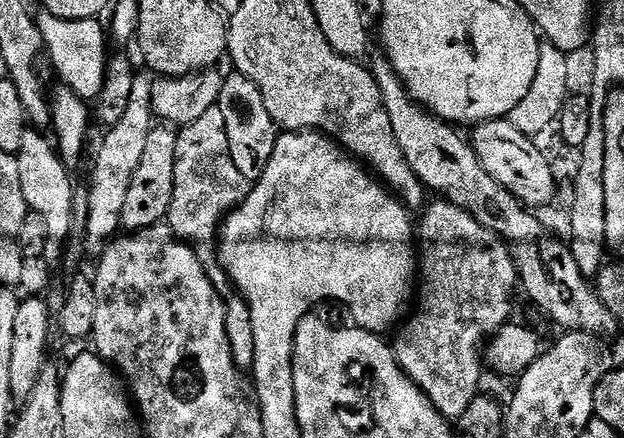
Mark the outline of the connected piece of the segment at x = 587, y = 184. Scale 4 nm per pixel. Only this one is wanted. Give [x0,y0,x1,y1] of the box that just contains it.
[568,91,608,278]

